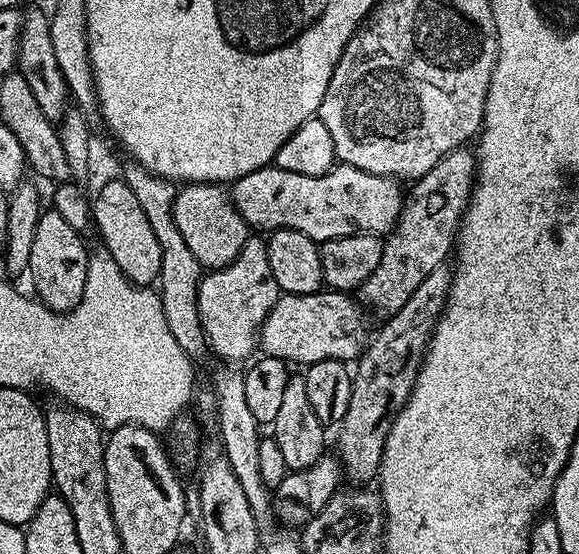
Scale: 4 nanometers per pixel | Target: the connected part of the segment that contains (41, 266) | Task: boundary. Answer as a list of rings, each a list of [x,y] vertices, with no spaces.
[[[47,209],[39,216],[32,250],[28,278],[34,281],[33,293],[38,301],[57,314],[67,314],[84,296],[84,280],[88,280],[88,246],[82,243],[83,235],[60,212]]]

